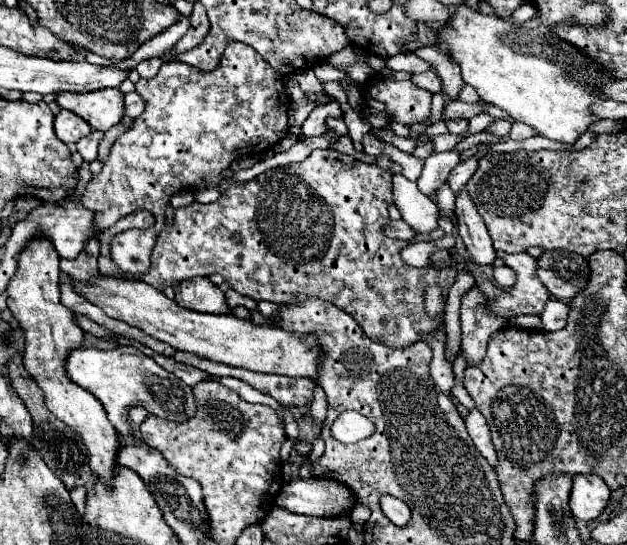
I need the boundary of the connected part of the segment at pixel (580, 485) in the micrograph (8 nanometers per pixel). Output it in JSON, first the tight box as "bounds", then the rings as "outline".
{"bounds":[569,475,609,521],"outline":[[[579,475],[573,479],[569,507],[571,513],[581,521],[595,519],[609,501],[609,487],[597,475]]]}

